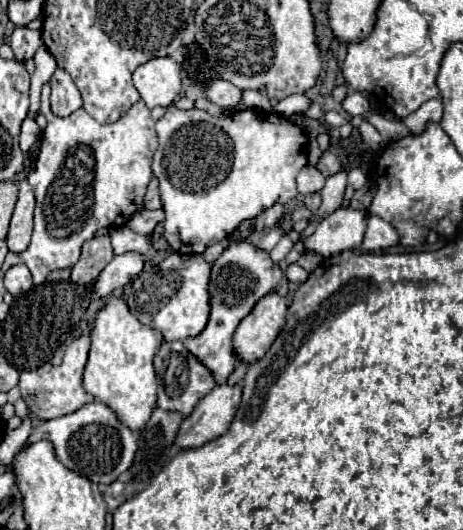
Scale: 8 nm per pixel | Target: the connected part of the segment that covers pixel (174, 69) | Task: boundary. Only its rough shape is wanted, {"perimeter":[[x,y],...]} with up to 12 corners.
{"perimeter":[[153,58],[133,72],[149,108],[167,108],[181,92],[179,64]]}

